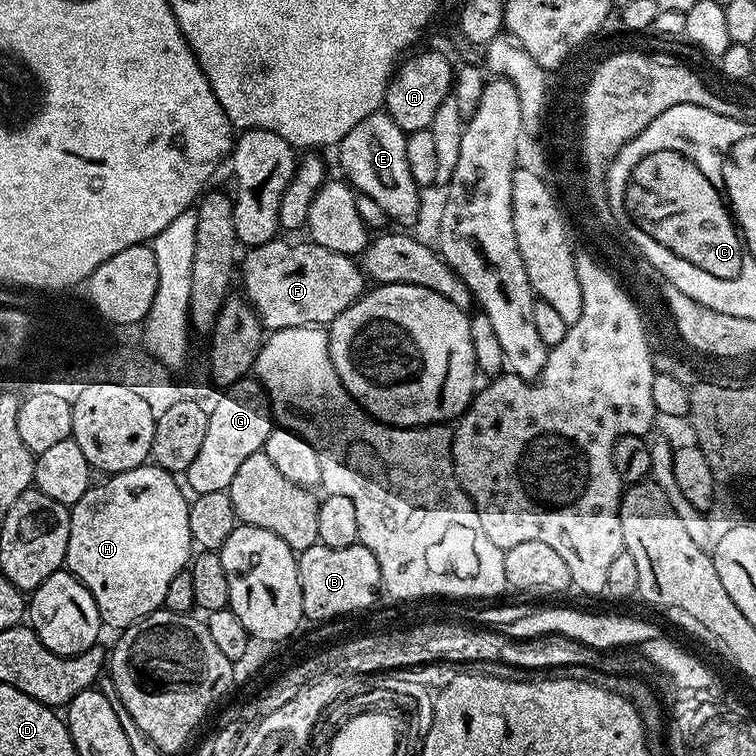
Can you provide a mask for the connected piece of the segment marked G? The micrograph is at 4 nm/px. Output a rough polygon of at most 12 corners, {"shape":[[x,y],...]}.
{"shape":[[234,382],[211,405],[186,473],[196,496],[227,492],[263,449],[274,417],[264,385]]}

